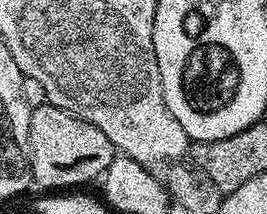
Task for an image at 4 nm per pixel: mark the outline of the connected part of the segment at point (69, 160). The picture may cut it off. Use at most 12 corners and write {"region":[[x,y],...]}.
{"region":[[45,102],[32,109],[28,160],[40,190],[99,181],[110,138]]}

